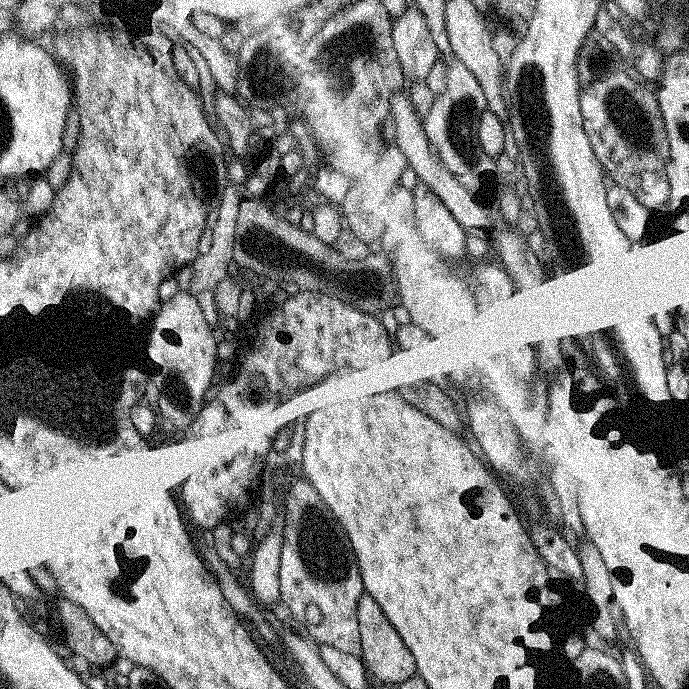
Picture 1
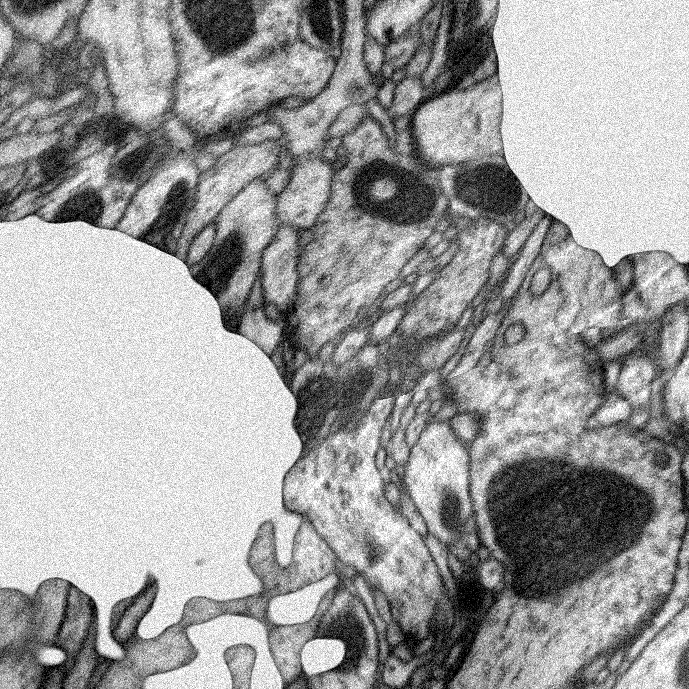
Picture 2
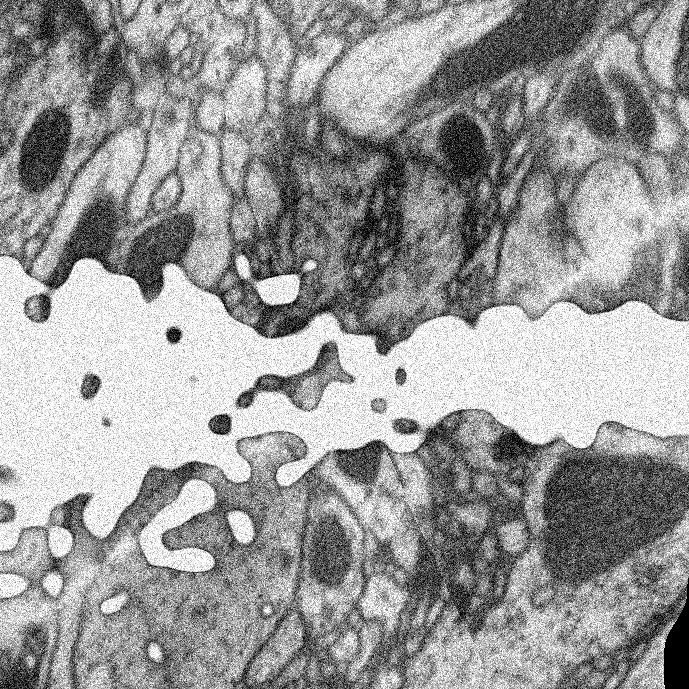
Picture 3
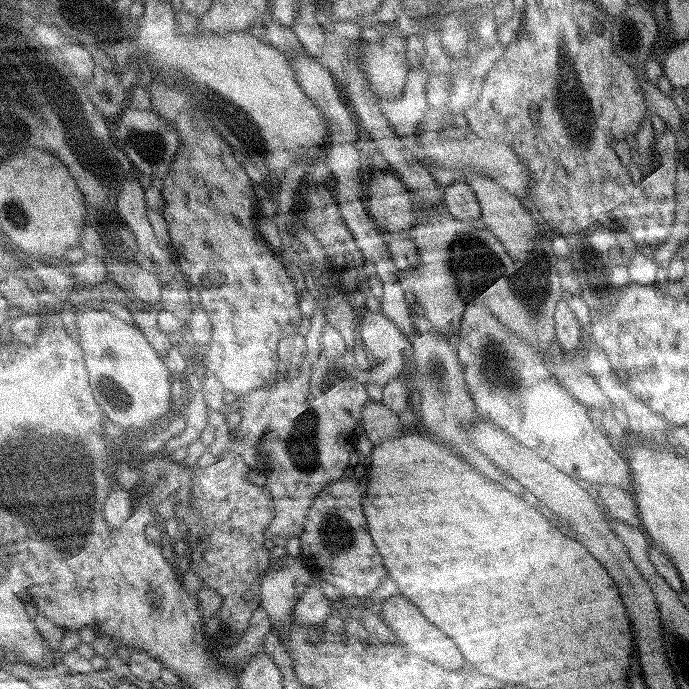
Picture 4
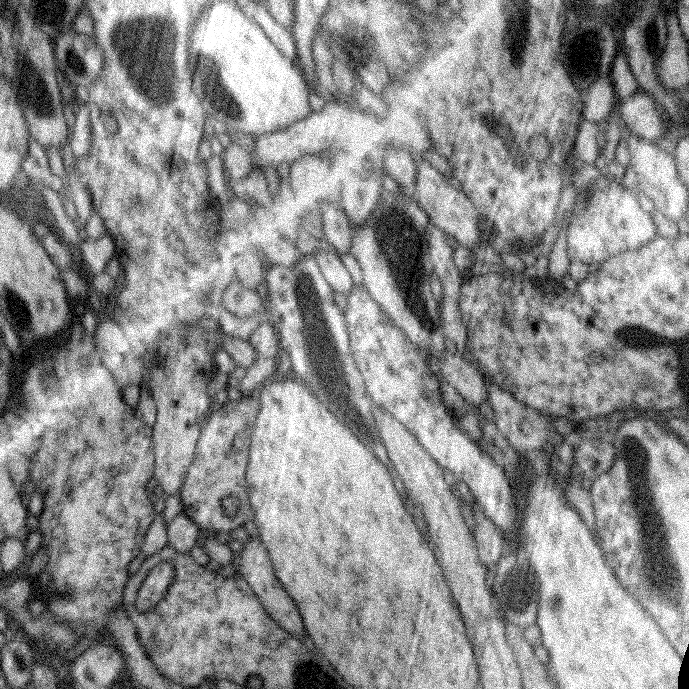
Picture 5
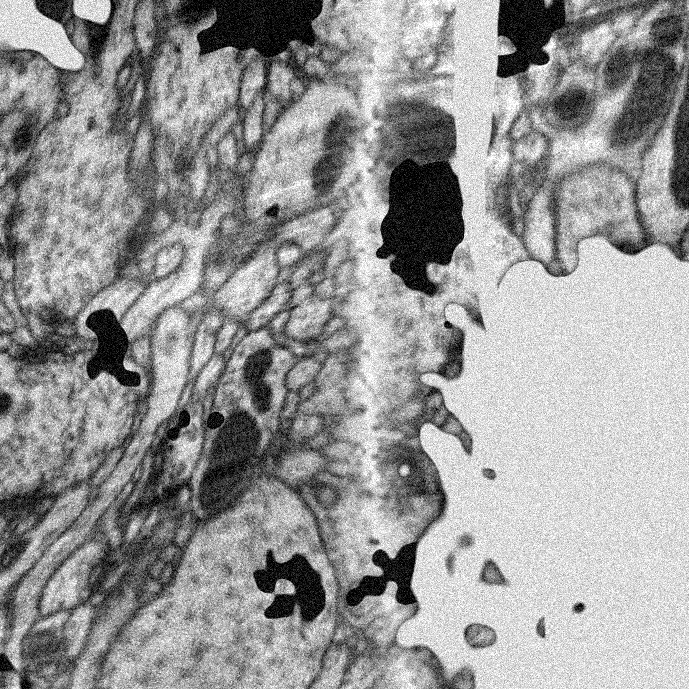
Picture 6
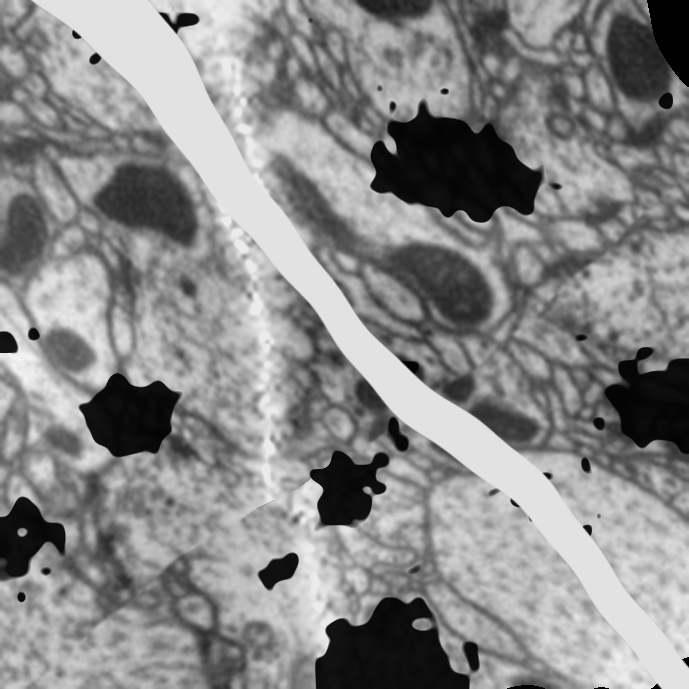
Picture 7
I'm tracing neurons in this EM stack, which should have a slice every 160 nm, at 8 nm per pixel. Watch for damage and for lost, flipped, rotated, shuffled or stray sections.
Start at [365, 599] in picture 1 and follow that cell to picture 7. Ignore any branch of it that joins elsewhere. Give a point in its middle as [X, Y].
[470, 622]

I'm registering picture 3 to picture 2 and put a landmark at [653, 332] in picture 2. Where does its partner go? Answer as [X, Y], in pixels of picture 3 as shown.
[664, 285]

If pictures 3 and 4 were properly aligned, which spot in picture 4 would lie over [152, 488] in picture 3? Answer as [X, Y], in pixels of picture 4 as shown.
[530, 484]

